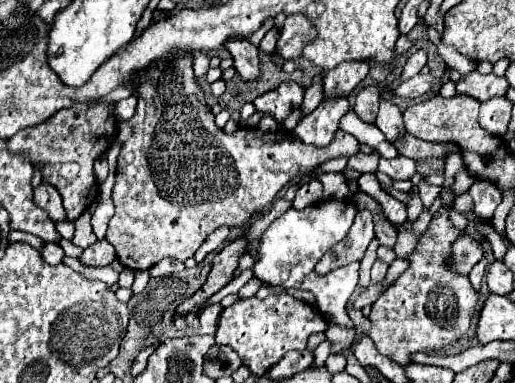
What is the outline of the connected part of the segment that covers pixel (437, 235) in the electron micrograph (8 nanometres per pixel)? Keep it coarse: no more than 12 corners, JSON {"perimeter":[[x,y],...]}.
{"perimeter":[[433,213],[369,313],[401,367],[469,329],[477,291],[449,267],[465,231]]}

